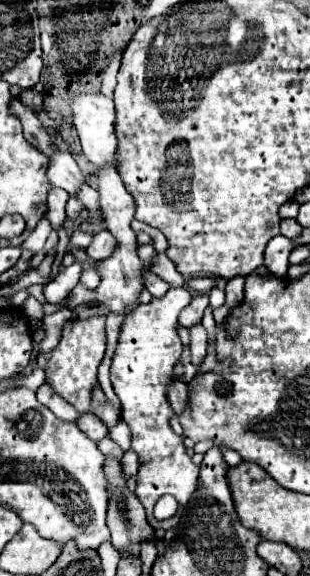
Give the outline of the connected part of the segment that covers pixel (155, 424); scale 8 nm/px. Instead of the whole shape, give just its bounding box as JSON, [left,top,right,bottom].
[111,288,199,530]

